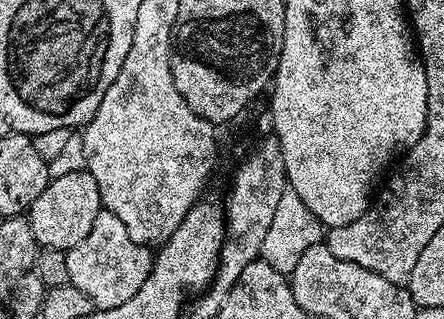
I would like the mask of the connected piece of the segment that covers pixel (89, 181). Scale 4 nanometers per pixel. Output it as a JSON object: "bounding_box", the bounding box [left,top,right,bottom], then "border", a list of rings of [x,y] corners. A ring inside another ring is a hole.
{"bounding_box":[26,170,101,254],"border":[[[83,170],[49,179],[46,190],[42,190],[38,198],[34,198],[26,218],[41,249],[53,248],[66,254],[71,248],[78,246],[78,242],[82,242],[86,234],[90,234],[90,226],[94,226],[94,218],[98,218],[101,210],[98,182],[94,182],[87,170]]]}

